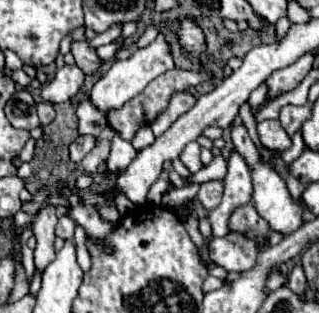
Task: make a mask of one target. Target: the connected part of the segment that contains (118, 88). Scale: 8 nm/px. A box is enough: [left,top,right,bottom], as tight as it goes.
[91,33,175,111]

